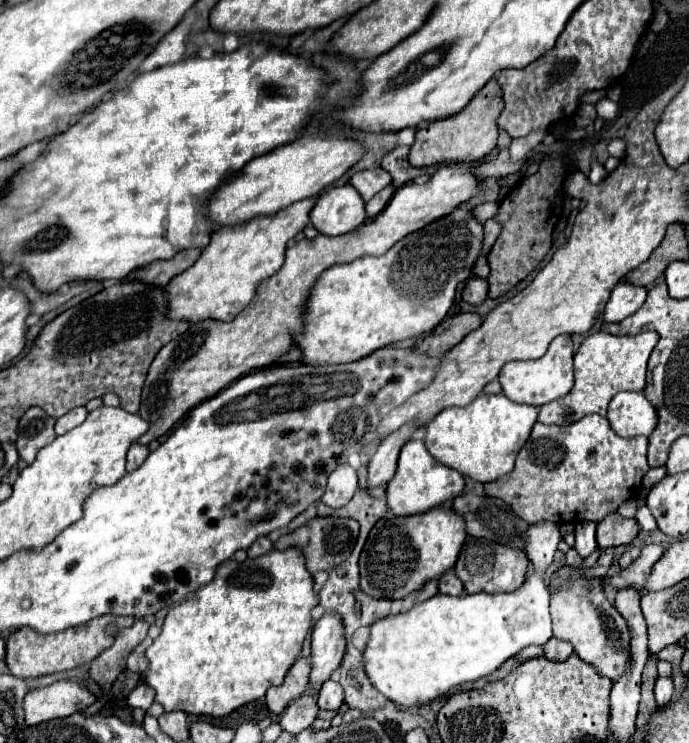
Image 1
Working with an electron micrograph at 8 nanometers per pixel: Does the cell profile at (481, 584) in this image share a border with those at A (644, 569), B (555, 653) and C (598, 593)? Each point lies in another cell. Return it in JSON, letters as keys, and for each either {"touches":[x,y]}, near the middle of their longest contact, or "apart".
{"A":"apart","B":"apart","C":"apart"}

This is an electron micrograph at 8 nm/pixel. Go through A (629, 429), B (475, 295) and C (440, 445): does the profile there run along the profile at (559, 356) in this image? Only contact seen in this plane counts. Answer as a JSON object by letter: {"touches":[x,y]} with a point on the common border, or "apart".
{"A":"apart","B":"apart","C":{"touches":[518,402]}}

